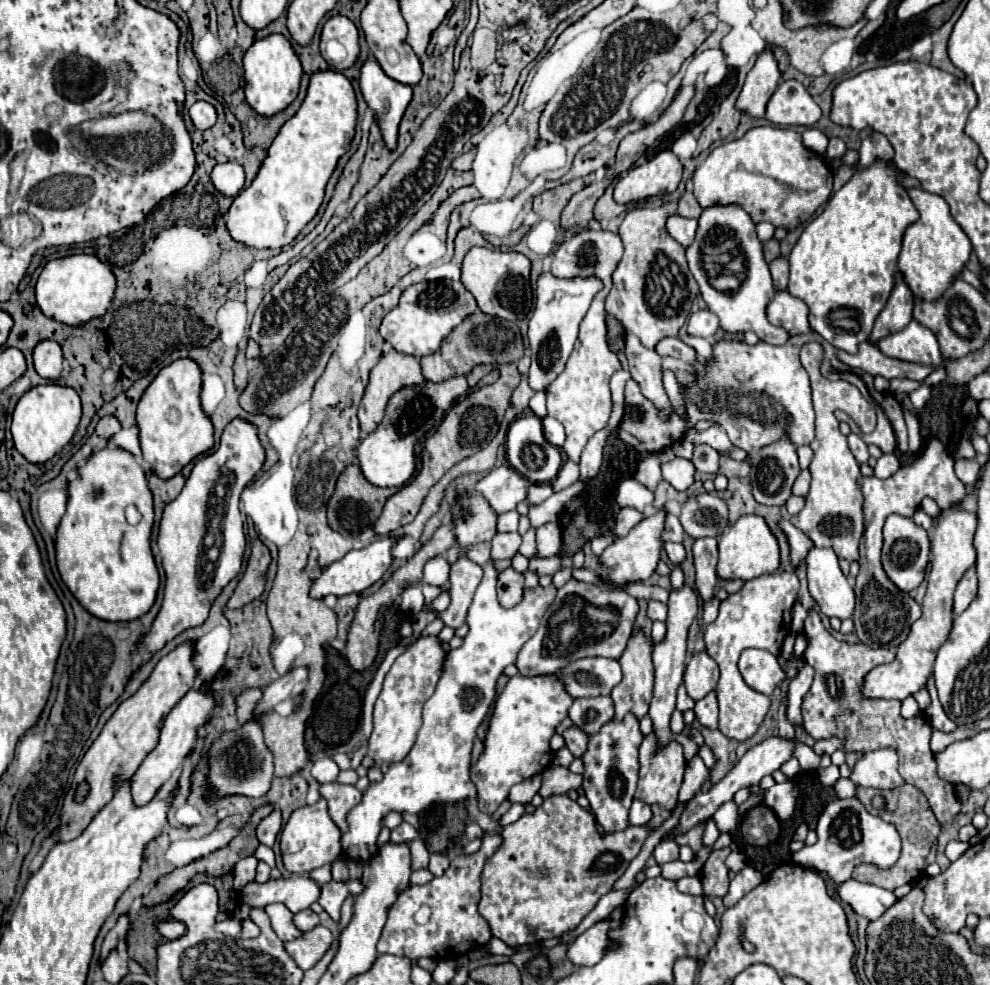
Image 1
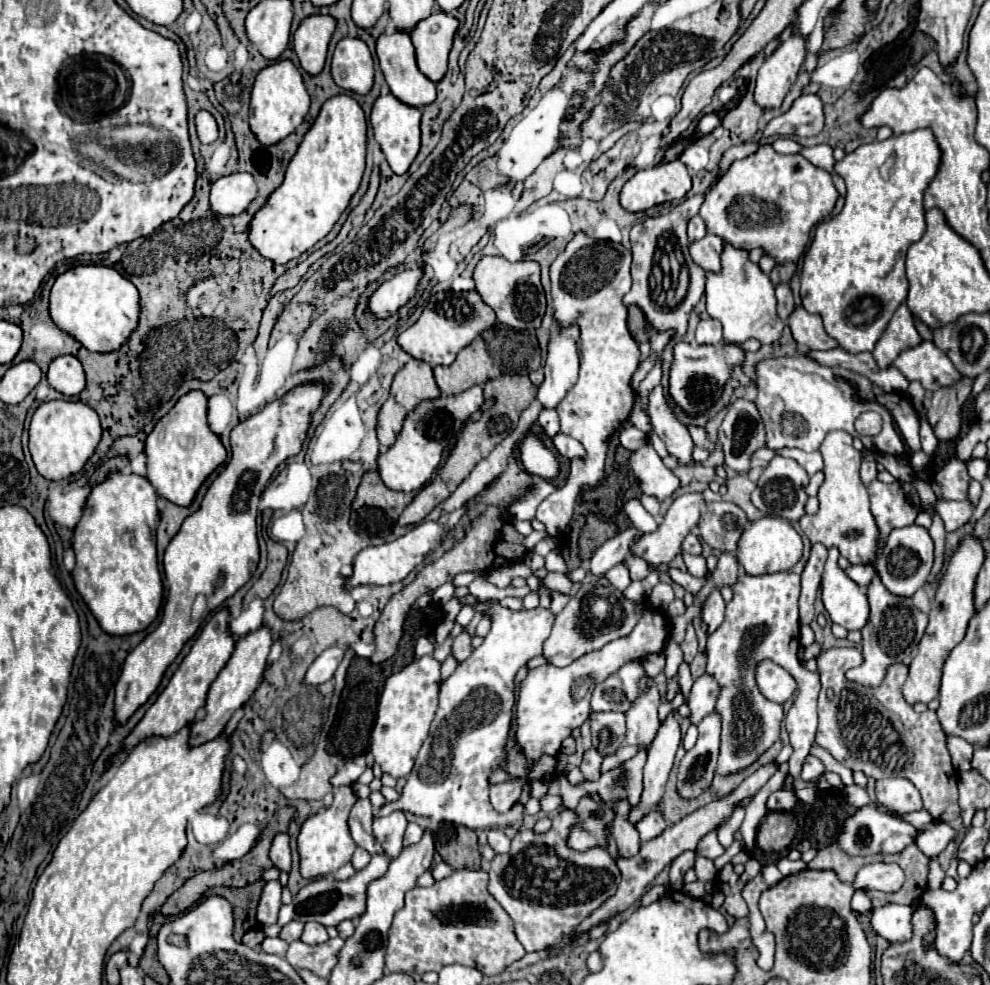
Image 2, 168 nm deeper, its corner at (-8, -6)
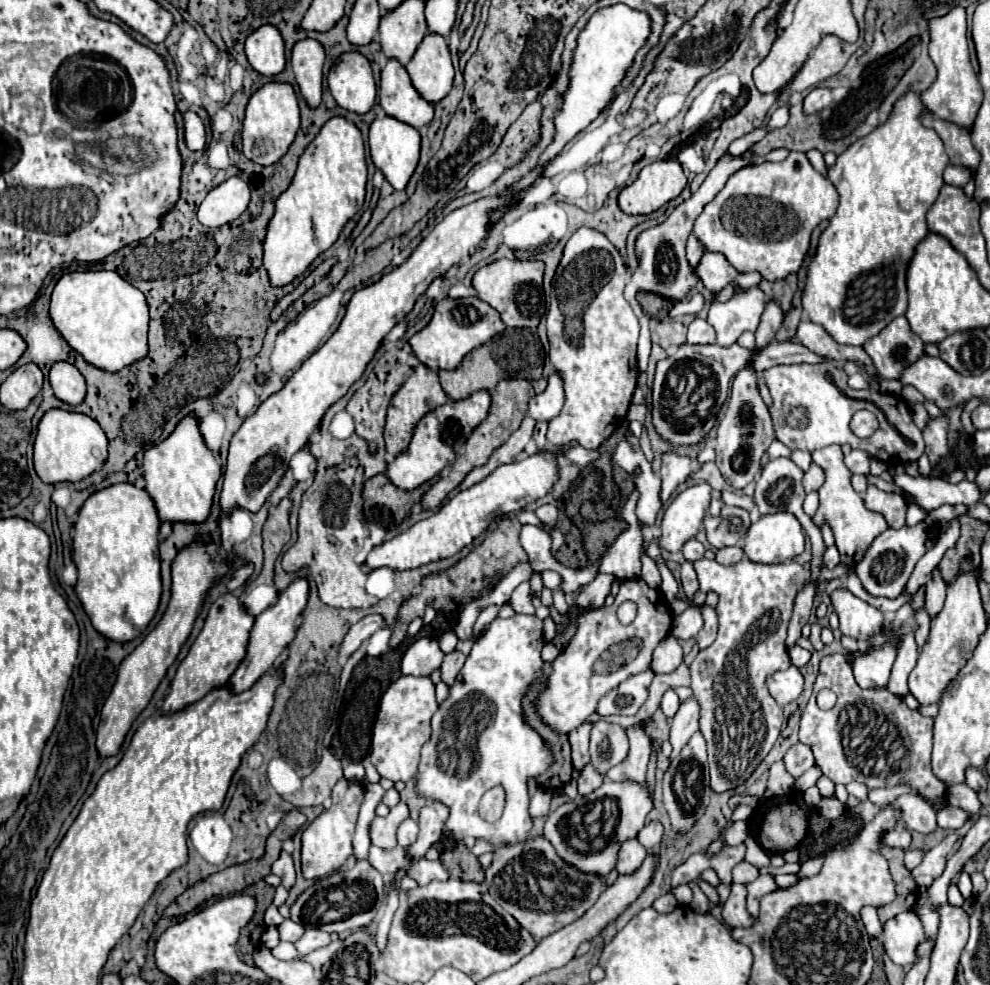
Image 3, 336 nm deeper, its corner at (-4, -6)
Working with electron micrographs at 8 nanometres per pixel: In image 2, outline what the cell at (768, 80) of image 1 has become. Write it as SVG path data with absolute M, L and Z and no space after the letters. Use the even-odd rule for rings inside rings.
M793 34L771 56L767 56L763 66L759 68L755 102L765 110L781 108L783 98L797 80L803 60L805 60L805 38L801 34Z

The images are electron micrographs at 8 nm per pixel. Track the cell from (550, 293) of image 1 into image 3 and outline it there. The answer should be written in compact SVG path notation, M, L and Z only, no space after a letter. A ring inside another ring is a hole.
M553 372L549 376L547 390L529 400L529 412L527 414L531 418L535 418L537 422L549 422L561 412L563 402L565 402L565 396L563 396L563 386L561 386L561 376L557 372Z

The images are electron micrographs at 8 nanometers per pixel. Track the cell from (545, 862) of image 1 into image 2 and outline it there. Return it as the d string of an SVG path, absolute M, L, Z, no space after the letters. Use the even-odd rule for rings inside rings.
M563 810L553 816L553 826L545 834L535 834L533 830L519 830L511 842L507 854L499 854L489 866L489 894L503 906L515 924L515 936L527 952L543 950L559 944L565 938L573 938L577 926L595 912L607 898L611 898L619 886L621 872L603 846L593 846L585 852L567 846L571 830L579 824L579 816L573 810Z

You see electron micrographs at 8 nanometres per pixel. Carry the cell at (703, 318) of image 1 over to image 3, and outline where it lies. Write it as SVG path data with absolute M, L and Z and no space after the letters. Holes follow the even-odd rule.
M695 318L689 324L687 344L715 344L715 330L713 330L713 326L709 326L701 318Z

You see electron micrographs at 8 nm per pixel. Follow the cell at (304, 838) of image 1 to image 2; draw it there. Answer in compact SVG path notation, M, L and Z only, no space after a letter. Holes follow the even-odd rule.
M339 786L335 790L333 804L321 812L309 816L303 822L301 832L297 836L297 850L299 850L299 858L301 858L301 876L303 878L313 880L319 876L333 874L337 868L341 868L343 864L347 864L351 860L357 844L353 842L353 838L349 834L347 816L349 816L349 810L355 800L357 800L357 794L353 792L351 786Z

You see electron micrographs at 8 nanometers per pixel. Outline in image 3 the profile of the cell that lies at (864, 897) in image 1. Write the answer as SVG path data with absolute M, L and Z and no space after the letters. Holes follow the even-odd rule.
M903 912L883 926L883 946L887 956L899 966L913 966L917 962L917 946L927 940L919 916Z

